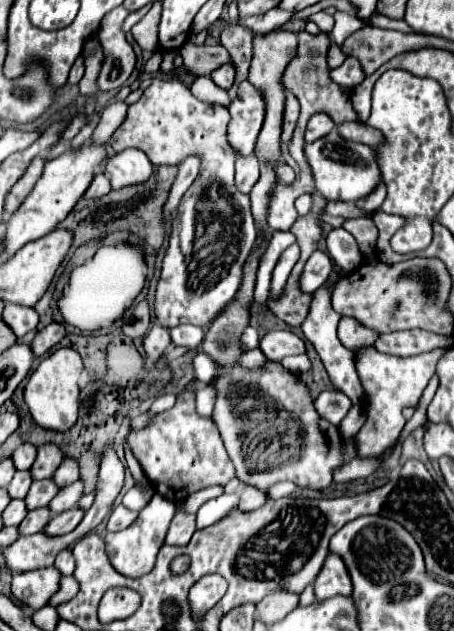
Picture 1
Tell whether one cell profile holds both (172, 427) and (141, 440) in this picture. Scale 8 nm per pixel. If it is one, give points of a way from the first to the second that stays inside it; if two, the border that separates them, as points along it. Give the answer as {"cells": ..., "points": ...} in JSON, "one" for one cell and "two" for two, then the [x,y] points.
{"cells":"one","points":[[154,427]]}

